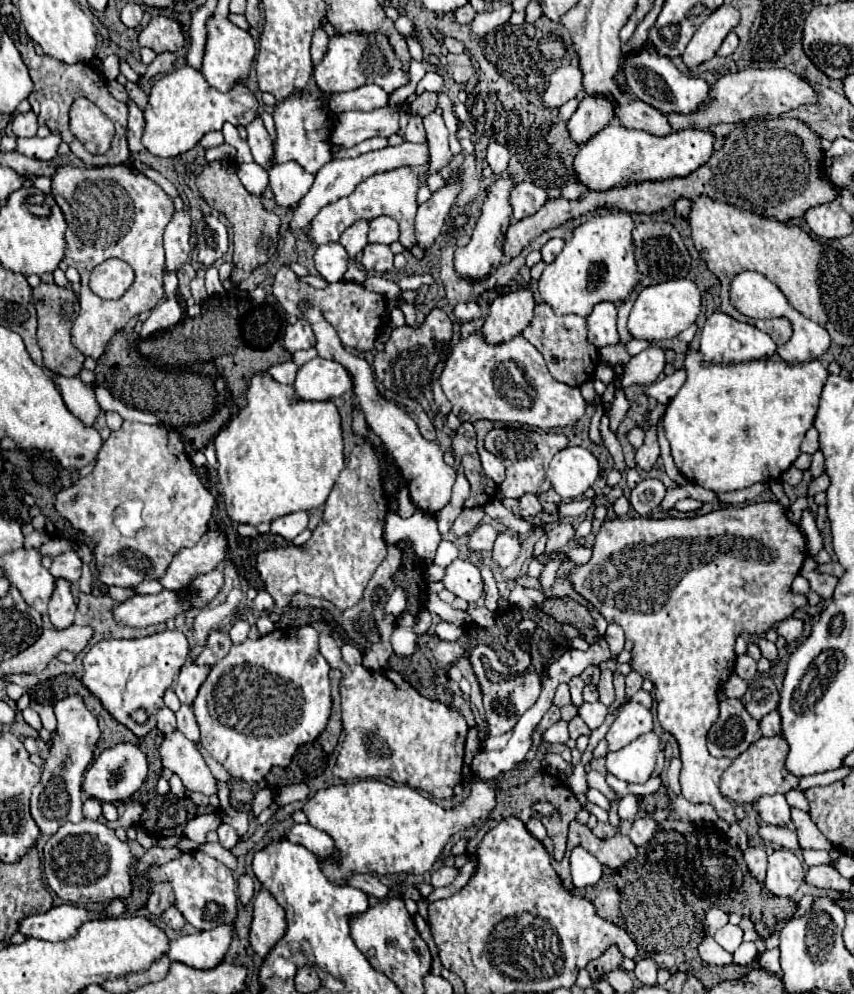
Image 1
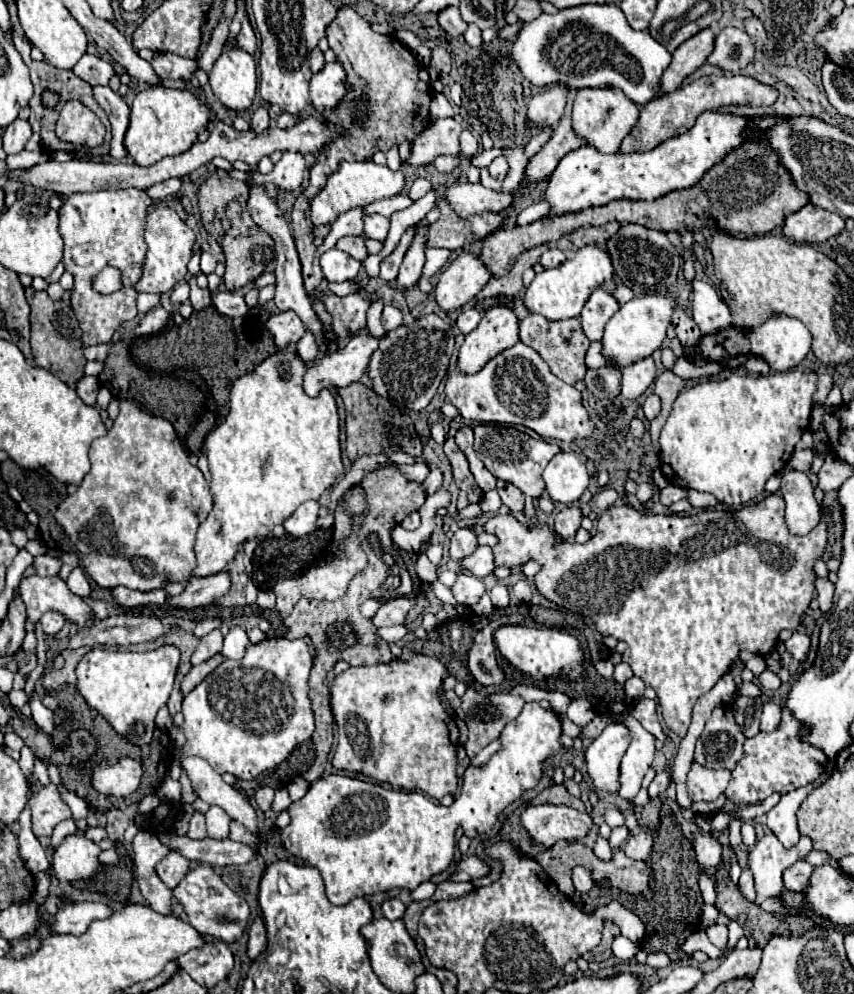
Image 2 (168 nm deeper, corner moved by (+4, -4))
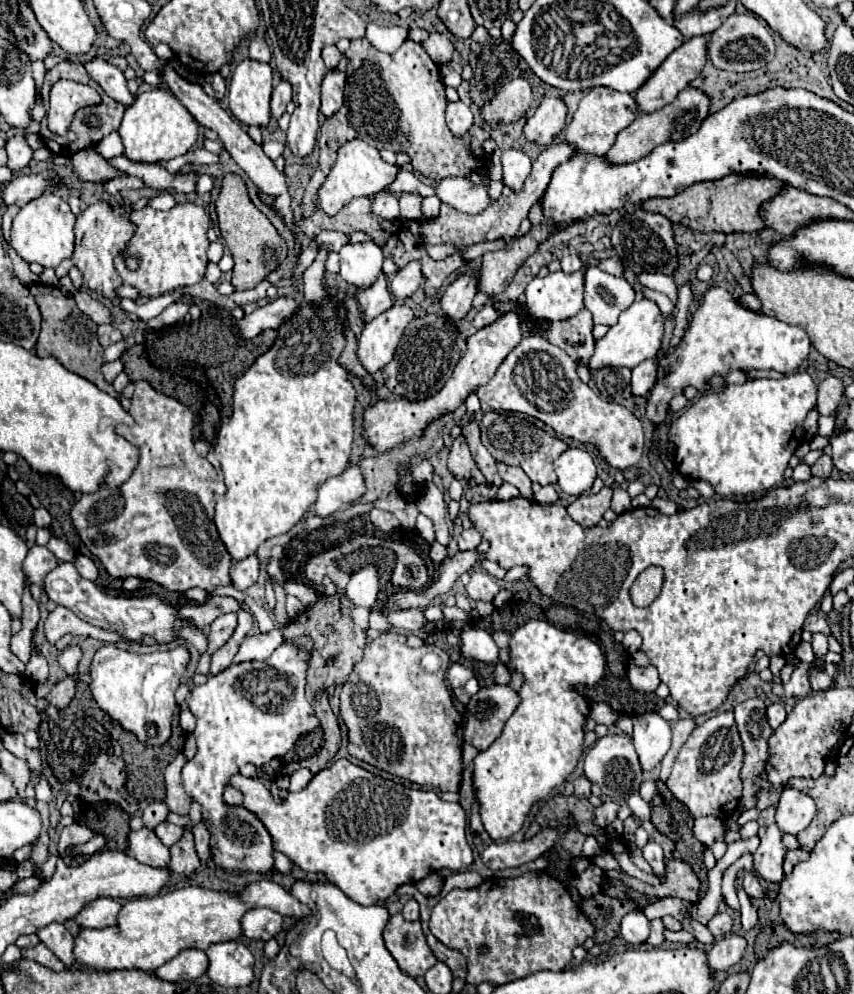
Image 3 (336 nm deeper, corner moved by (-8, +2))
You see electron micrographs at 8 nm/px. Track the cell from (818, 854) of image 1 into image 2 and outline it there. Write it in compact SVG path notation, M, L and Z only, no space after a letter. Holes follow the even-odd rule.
M794 790L766 814L766 826L776 834L776 838L784 844L784 848L792 848L798 844L800 832L796 826L796 810L802 804L802 790Z

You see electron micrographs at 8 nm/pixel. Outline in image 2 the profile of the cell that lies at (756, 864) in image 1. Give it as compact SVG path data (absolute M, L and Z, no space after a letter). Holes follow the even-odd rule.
M744 868L744 870L742 870L742 876L740 876L740 880L738 880L738 888L740 888L740 892L742 892L750 902L754 902L754 898L756 898L756 888L754 888L754 876L752 876L750 868Z

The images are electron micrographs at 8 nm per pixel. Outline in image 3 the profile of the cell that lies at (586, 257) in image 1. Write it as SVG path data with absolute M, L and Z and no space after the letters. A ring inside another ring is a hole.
M584 268L574 274L550 272L546 278L534 278L526 286L526 310L536 320L566 320L578 314L584 304Z

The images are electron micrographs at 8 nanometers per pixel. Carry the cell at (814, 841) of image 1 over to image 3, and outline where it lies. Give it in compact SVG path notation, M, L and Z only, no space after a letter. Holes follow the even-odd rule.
M776 824L768 826L760 838L760 846L754 852L754 872L766 882L780 882L784 876L782 860L786 848L782 848L782 832Z

